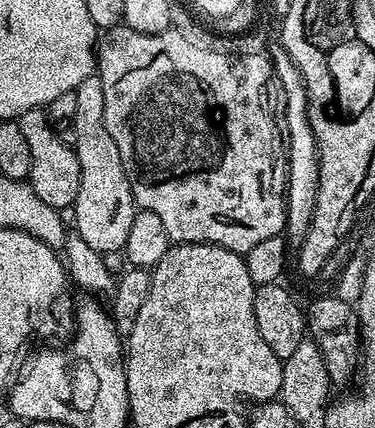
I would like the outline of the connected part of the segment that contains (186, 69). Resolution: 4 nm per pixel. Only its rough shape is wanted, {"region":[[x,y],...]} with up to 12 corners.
{"region":[[125,24],[105,128],[175,243],[287,228],[263,53]]}

